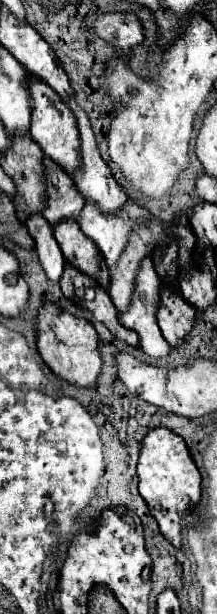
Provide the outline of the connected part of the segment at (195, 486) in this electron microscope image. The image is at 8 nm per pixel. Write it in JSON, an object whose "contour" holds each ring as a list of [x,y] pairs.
{"contour":[[[167,428],[151,430],[143,440],[137,464],[137,476],[139,476],[139,494],[143,496],[153,518],[157,520],[161,534],[175,548],[181,548],[181,514],[191,510],[193,502],[201,500],[201,474],[183,438]]]}

